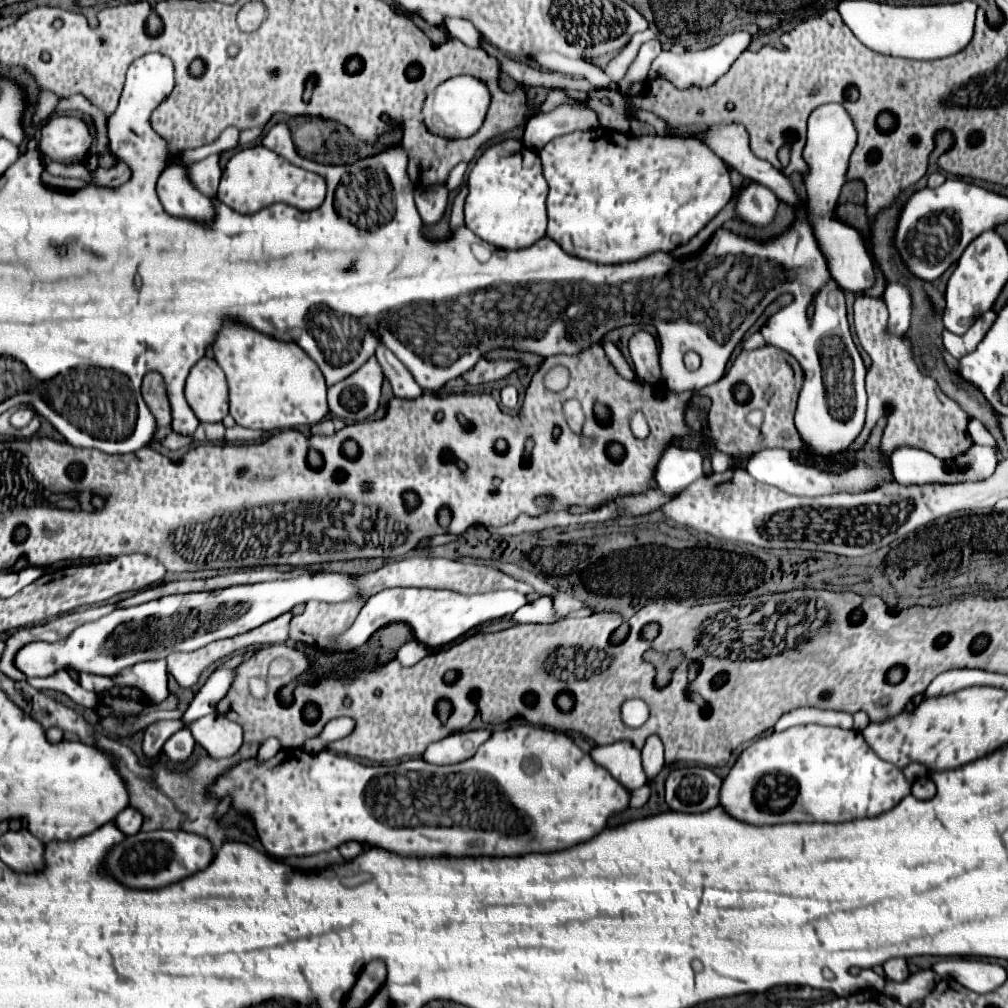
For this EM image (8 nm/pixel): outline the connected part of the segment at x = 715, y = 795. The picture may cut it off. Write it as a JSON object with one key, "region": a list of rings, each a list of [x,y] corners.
{"region":[[[681,767],[665,779],[665,803],[673,811],[703,813],[719,805],[721,779],[707,767]]]}

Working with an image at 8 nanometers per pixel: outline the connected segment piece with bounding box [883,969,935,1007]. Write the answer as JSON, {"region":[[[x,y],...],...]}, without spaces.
{"region":[[[927,969],[927,971],[917,971],[917,973],[909,975],[901,983],[887,981],[883,993],[887,997],[899,1001],[901,1005],[909,1007],[915,1001],[923,1001],[931,993],[933,987],[935,987],[935,973],[931,969]]]}

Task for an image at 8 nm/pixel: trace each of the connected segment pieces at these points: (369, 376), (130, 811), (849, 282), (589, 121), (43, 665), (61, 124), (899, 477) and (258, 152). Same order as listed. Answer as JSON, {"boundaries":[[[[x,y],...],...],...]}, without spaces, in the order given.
{"boundaries":[[[[375,357],[345,381],[335,383],[327,391],[329,411],[347,421],[365,421],[379,407],[383,371]]],[[[133,807],[123,809],[115,817],[115,825],[123,835],[135,835],[141,829],[141,823],[143,823],[143,815],[139,811],[135,811]]],[[[831,219],[815,221],[815,235],[817,235],[819,245],[829,261],[831,273],[833,273],[835,281],[841,285],[841,289],[861,295],[863,291],[867,291],[869,287],[875,285],[873,259],[863,245],[863,237],[859,237],[859,233],[851,225],[845,225],[841,221],[831,221]]],[[[563,103],[547,113],[533,115],[525,125],[523,143],[529,149],[541,149],[553,137],[571,133],[571,131],[589,131],[599,127],[599,117],[585,103]]],[[[305,573],[299,577],[291,577],[285,581],[263,581],[263,583],[253,583],[253,585],[235,585],[235,587],[225,587],[219,591],[205,591],[205,593],[185,593],[185,595],[169,595],[161,597],[137,607],[129,609],[115,609],[113,613],[79,625],[67,639],[55,641],[55,643],[29,643],[25,645],[17,657],[15,665],[27,675],[27,677],[49,677],[61,669],[77,671],[77,673],[91,673],[91,675],[117,675],[119,671],[139,663],[139,661],[155,661],[155,659],[165,659],[171,651],[195,651],[201,649],[203,645],[209,645],[211,641],[217,639],[227,639],[227,637],[237,637],[239,633],[247,633],[287,611],[291,611],[295,605],[305,605],[309,599],[319,599],[319,601],[349,601],[351,597],[359,597],[359,587],[353,581],[353,575],[347,573]]],[[[55,115],[40,129],[39,151],[57,163],[81,161],[91,149],[93,137],[81,117]]],[[[913,447],[903,449],[903,461],[901,463],[893,463],[891,469],[893,469],[895,481],[901,483],[901,485],[925,485],[925,483],[947,485],[947,483],[957,483],[961,479],[961,471],[959,471],[959,477],[955,477],[955,479],[943,479],[943,461],[939,461],[935,455],[931,455],[927,451],[913,449]]],[[[255,145],[247,149],[237,149],[233,153],[233,157],[223,169],[217,199],[231,209],[237,209],[239,213],[257,213],[273,203],[287,203],[297,209],[311,211],[317,209],[325,199],[325,181],[311,171],[291,165],[287,159],[279,157],[267,147]]]]}

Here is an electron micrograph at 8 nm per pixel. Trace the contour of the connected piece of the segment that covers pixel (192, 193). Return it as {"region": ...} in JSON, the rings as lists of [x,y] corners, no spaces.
{"region":[[[169,165],[157,181],[157,195],[167,213],[175,217],[191,217],[195,221],[209,221],[213,215],[211,199],[199,193],[185,165]]]}

